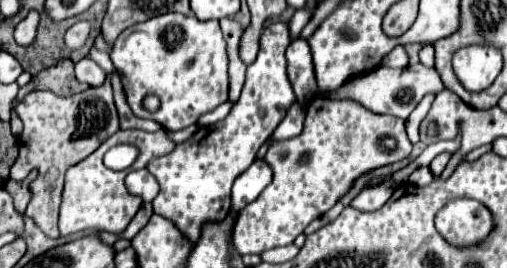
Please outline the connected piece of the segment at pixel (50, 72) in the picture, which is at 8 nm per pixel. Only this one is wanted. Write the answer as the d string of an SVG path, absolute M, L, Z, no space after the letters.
M59 59L59 63L55 67L47 67L43 69L39 75L35 75L25 87L19 89L17 93L17 101L27 95L33 89L47 89L53 91L55 95L75 95L87 89L87 85L79 83L73 75L73 61L71 59Z

